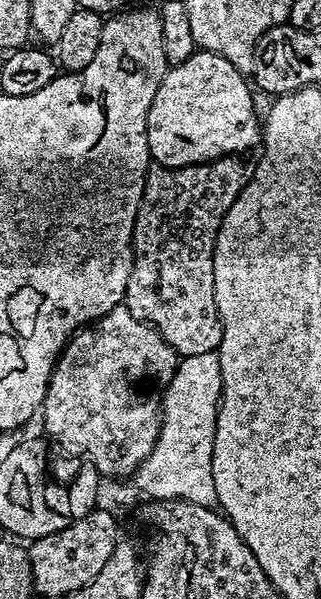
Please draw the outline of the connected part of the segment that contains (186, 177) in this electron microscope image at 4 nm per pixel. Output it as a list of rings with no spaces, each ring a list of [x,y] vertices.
[[[229,156],[227,158],[215,158],[212,162],[183,166],[182,168],[153,165],[144,178],[142,200],[138,204],[138,212],[132,229],[132,271],[130,272],[130,280],[126,284],[122,305],[128,309],[130,316],[134,316],[134,320],[142,320],[155,328],[162,336],[162,340],[166,340],[166,344],[170,344],[170,348],[174,348],[180,358],[199,356],[202,352],[210,352],[211,350],[219,351],[222,344],[222,320],[214,296],[214,252],[216,251],[218,232],[222,228],[222,220],[226,216],[226,212],[230,212],[230,204],[234,204],[234,200],[238,200],[242,188],[246,188],[250,177],[250,166],[247,166],[243,162],[244,160],[240,156]]]

